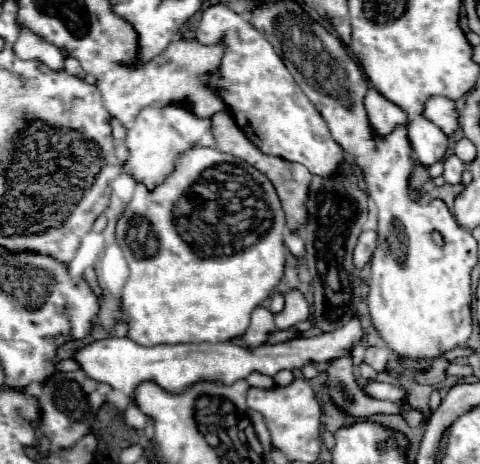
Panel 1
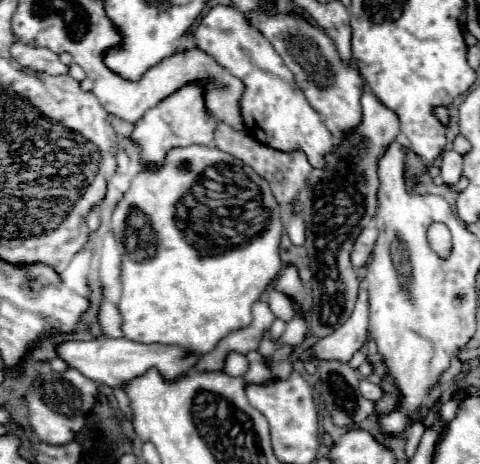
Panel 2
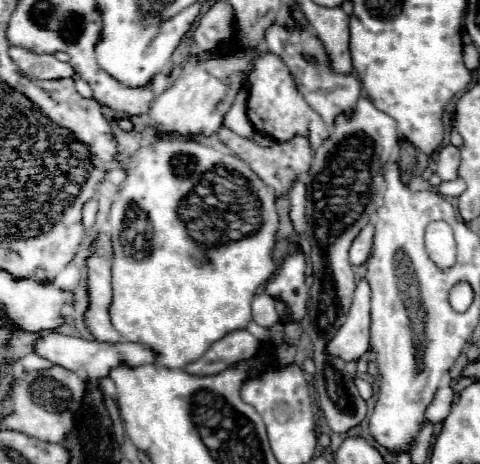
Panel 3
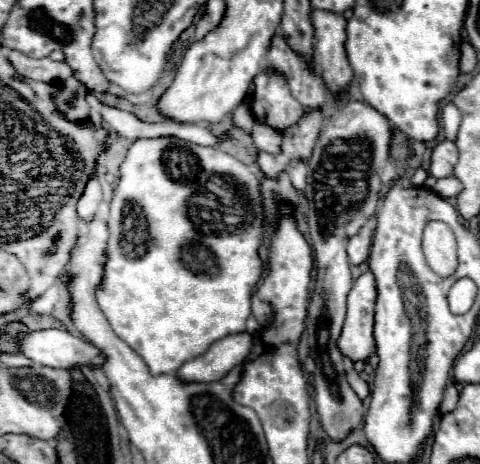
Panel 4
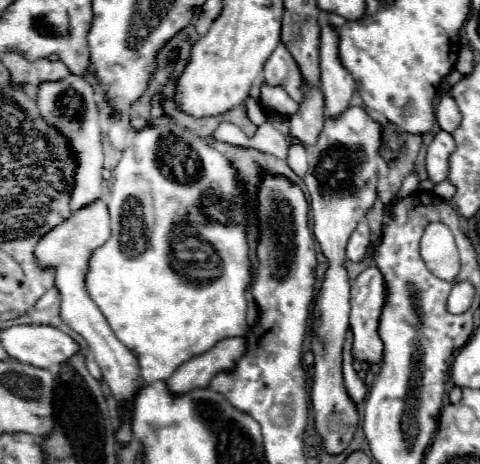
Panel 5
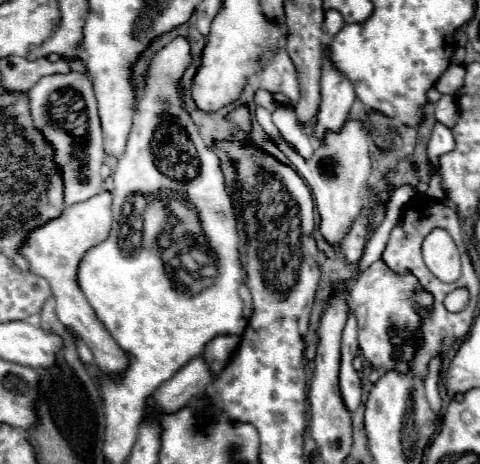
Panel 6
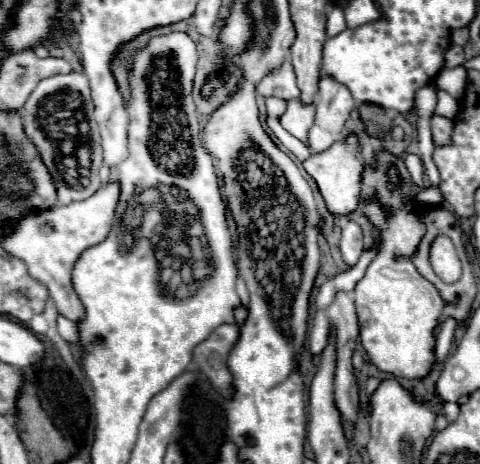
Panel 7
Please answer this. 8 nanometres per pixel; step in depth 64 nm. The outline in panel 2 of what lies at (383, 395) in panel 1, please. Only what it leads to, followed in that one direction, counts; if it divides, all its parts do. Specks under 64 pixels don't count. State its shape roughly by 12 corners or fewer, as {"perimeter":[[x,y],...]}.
{"perimeter":[[360,380],[360,392],[364,398],[382,398],[380,384],[370,380]]}

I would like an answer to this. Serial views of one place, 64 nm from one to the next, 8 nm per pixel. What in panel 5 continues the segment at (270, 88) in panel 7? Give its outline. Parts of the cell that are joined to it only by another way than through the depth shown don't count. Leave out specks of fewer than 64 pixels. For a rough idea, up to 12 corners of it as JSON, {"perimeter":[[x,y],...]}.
{"perimeter":[[282,42],[266,60],[262,78],[304,100],[304,78]]}

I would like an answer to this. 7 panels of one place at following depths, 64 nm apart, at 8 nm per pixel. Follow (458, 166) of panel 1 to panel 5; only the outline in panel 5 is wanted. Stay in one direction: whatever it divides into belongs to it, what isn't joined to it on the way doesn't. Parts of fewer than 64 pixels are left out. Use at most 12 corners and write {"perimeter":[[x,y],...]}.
{"perimeter":[[440,130],[428,146],[428,178],[436,184],[448,178],[448,156],[454,138]]}

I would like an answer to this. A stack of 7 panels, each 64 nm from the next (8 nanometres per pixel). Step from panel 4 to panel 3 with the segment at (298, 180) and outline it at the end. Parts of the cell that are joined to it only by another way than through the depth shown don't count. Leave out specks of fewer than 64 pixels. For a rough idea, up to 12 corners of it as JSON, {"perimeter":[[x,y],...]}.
{"perimeter":[[304,184],[290,190],[290,216],[294,232],[304,234]]}

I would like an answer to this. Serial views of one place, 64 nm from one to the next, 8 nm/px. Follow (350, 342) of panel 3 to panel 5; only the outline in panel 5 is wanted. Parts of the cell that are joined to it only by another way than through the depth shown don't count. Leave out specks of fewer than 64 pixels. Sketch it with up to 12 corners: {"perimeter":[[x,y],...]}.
{"perimeter":[[376,266],[352,284],[352,356],[380,362],[378,318],[386,298]]}

